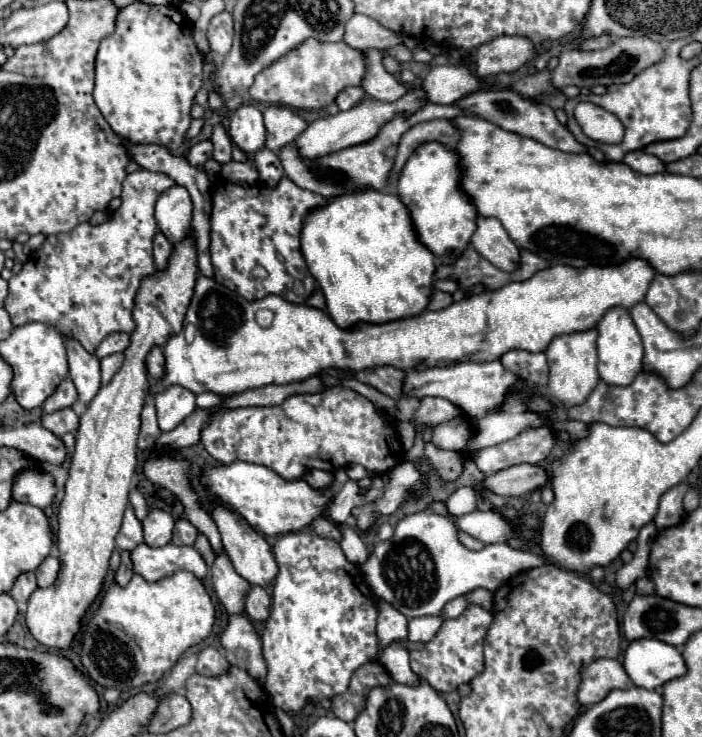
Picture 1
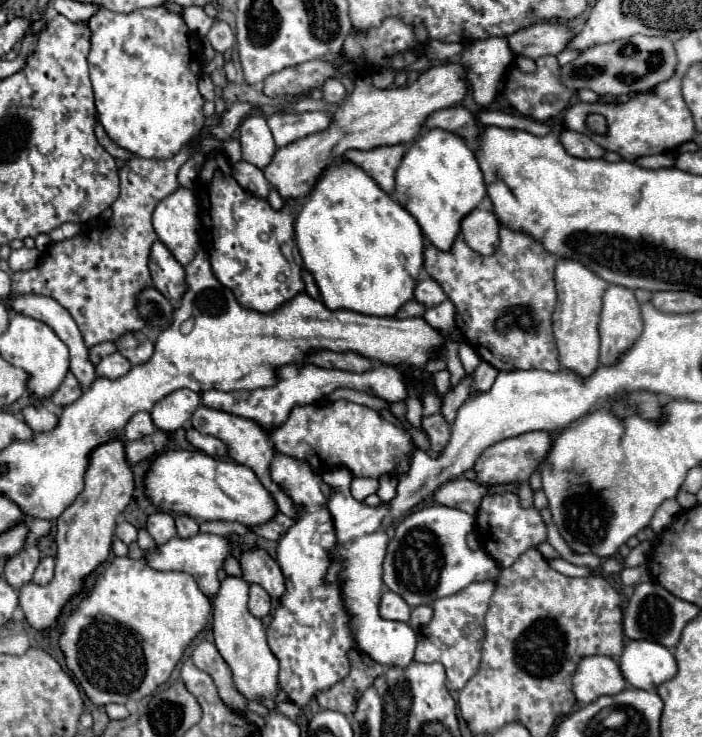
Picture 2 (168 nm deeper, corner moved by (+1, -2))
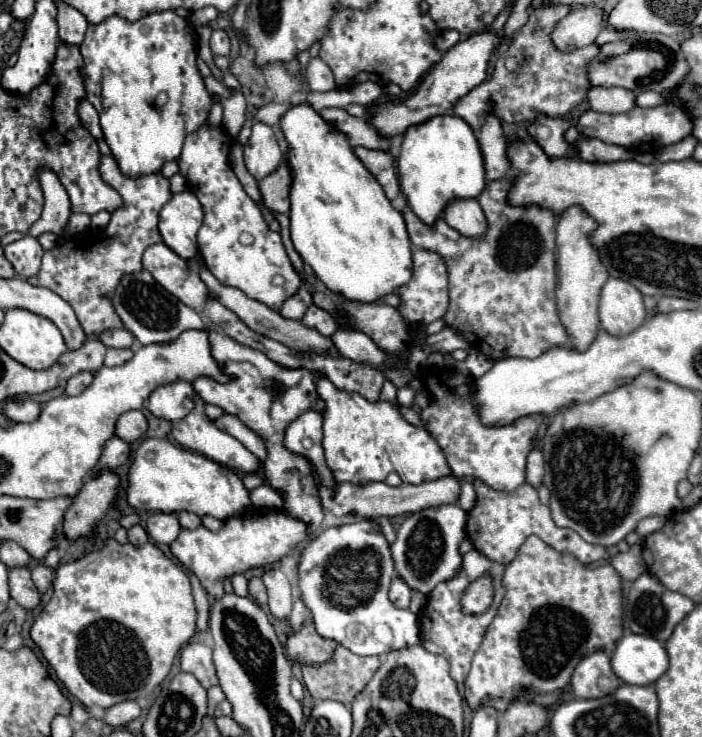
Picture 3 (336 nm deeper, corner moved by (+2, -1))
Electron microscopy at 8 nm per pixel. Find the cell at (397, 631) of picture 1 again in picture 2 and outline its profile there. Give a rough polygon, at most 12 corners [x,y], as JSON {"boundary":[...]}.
{"boundary":[[386,589],[380,613],[386,619],[410,621],[408,603]]}

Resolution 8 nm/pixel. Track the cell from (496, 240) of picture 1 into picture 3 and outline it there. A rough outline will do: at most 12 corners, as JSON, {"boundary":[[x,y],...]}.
{"boundary":[[473,198],[451,202],[443,218],[469,238],[485,236],[485,214]]}

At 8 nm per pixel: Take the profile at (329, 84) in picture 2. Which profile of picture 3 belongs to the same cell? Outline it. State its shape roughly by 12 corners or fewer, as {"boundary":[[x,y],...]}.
{"boundary":[[311,58],[307,84],[315,92],[335,90],[333,72],[321,58]]}

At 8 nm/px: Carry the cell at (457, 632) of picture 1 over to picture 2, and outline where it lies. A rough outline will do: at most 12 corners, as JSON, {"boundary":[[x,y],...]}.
{"boundary":[[496,581],[434,601],[416,661],[442,663],[446,687],[478,671]]}

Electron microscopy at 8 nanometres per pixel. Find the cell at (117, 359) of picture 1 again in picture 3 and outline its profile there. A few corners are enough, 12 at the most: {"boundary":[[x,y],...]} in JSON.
{"boundary":[[107,348],[105,366],[121,366],[133,350]]}

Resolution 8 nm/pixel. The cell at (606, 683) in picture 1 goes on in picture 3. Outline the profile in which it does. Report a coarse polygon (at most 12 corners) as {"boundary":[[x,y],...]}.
{"boundary":[[593,652],[571,676],[575,698],[601,698],[619,688],[609,656]]}

